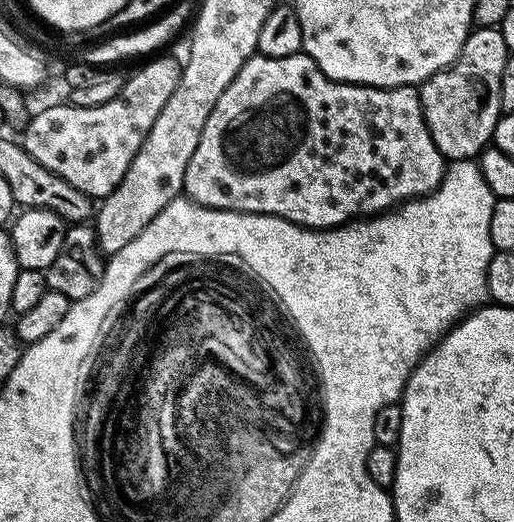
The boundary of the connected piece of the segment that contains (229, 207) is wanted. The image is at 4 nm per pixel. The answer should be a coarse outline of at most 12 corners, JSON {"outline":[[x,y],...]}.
{"outline":[[256,55],[183,193],[335,229],[441,183],[419,90]]}

